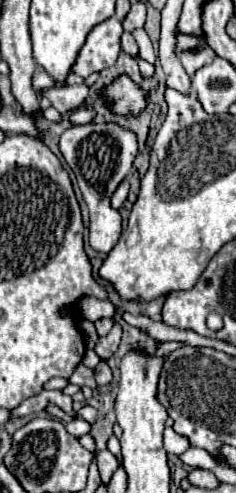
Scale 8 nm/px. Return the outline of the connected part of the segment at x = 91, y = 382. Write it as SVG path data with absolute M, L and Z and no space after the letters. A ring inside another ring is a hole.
M82 363L79 364L74 373L69 378L69 383L78 385L80 387L86 385L91 389L95 389L97 387L93 371L85 367L85 365Z

